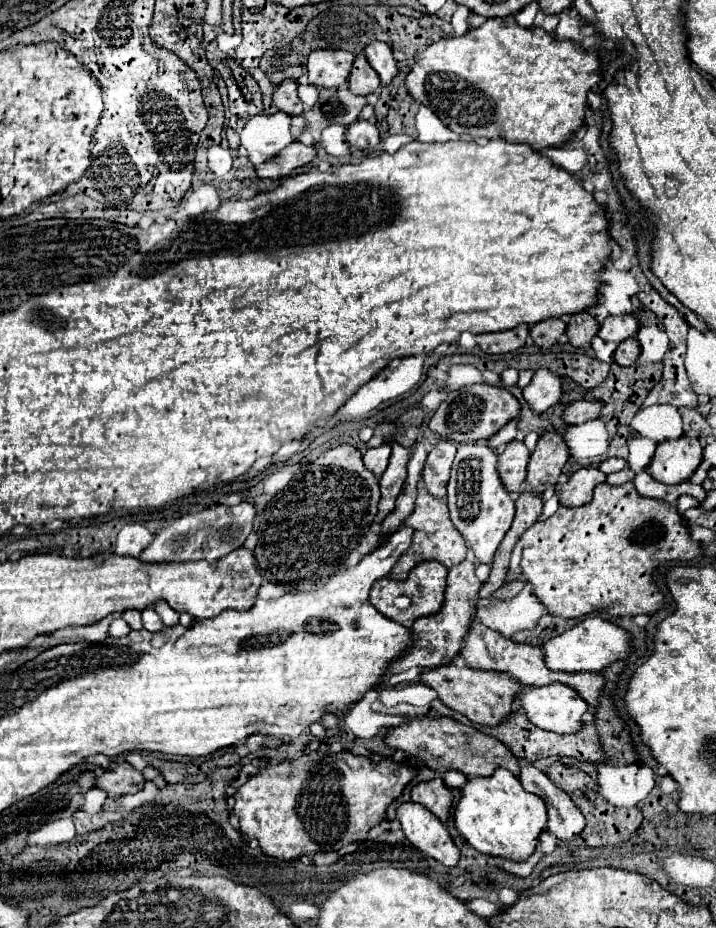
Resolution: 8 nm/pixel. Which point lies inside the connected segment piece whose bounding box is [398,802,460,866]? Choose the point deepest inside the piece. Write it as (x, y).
(426, 832)

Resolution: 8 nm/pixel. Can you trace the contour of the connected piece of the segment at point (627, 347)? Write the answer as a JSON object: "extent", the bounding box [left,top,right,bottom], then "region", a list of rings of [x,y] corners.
{"extent":[614,338,640,366],"region":[[[628,338],[618,344],[614,352],[614,362],[620,366],[632,366],[640,354],[640,346],[636,344],[636,338]]]}

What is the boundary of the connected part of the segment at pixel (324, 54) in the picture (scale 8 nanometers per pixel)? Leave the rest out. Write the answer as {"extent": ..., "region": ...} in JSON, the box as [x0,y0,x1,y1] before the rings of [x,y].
{"extent":[308,50,354,88],"region":[[[314,50],[308,56],[308,80],[316,88],[342,86],[352,70],[354,54],[346,50]]]}

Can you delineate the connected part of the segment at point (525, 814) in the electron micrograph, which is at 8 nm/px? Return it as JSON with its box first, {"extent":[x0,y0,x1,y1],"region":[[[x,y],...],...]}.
{"extent":[454,768,548,862],"region":[[[500,768],[490,778],[468,778],[460,794],[462,798],[454,810],[456,828],[476,850],[514,862],[524,862],[534,854],[548,822],[546,806],[540,796],[524,792],[512,772]]]}

